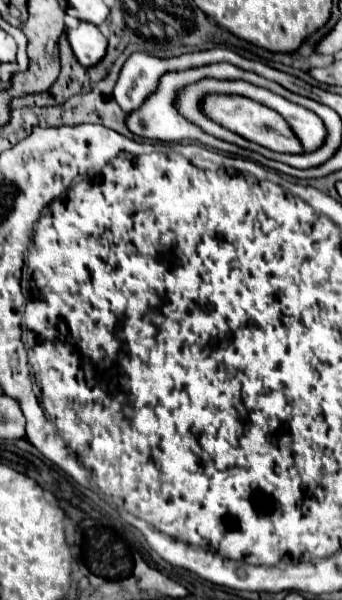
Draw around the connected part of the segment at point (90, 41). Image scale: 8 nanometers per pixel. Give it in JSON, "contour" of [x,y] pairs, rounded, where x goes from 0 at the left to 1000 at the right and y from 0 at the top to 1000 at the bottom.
{"contour":[[[234,38],[222,48],[193,48],[199,58],[199,72],[222,92],[222,98],[246,108],[246,112],[269,112],[281,108],[304,88],[310,88],[310,62],[292,55],[287,45],[257,42],[257,38]]]}

